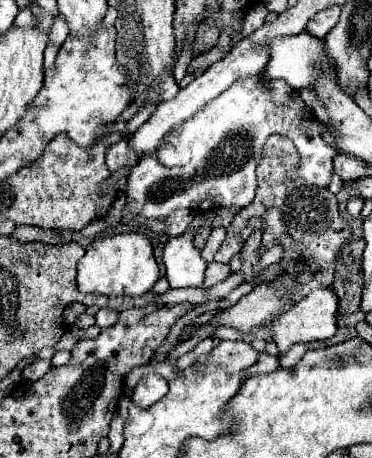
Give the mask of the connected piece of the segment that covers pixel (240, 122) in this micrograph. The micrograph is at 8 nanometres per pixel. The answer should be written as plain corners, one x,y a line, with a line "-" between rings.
240,79
218,99
210,101
194,119
174,127
162,145
184,151
182,165
166,167
158,155
148,155
130,169
126,181
124,215
130,227
140,227
146,219
166,219
176,209
206,213
218,207
242,209
252,203
256,191
256,165
262,145
272,135
286,135
298,151
306,151
306,183
326,187
334,175
334,145
322,139
322,123
306,109
300,95
282,80

